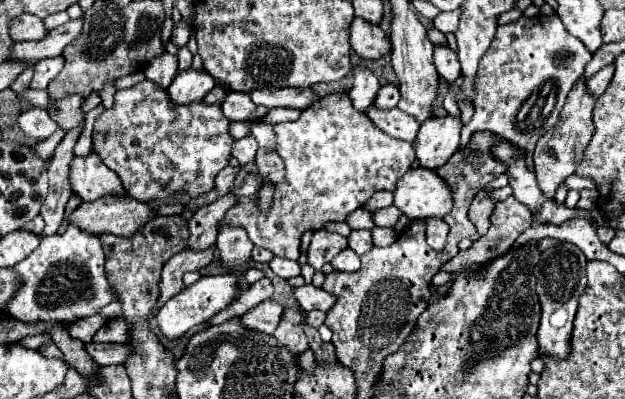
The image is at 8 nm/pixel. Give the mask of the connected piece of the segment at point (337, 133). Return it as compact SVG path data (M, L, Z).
M328 94L304 110L298 120L276 124L274 130L278 138L276 152L286 164L286 180L274 188L272 210L260 212L256 208L258 194L240 196L222 224L242 226L254 246L288 260L300 258L300 238L306 230L320 230L328 220L344 222L374 192L394 190L396 182L414 162L412 144L378 130L366 114L350 106L346 94Z

